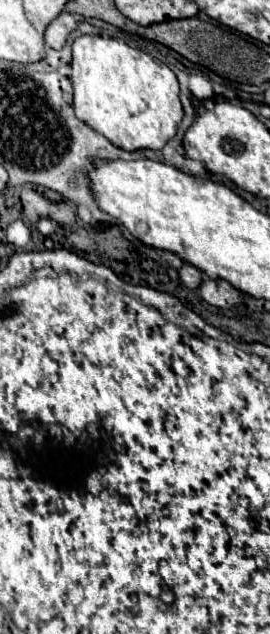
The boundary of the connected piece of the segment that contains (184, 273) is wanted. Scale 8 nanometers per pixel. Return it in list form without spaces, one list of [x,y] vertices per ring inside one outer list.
[[[183,264],[179,270],[179,280],[181,280],[181,284],[185,284],[187,288],[199,288],[199,284],[201,284],[201,280],[203,280],[203,274],[197,270],[197,268],[193,268],[193,266],[189,266],[189,264]]]

